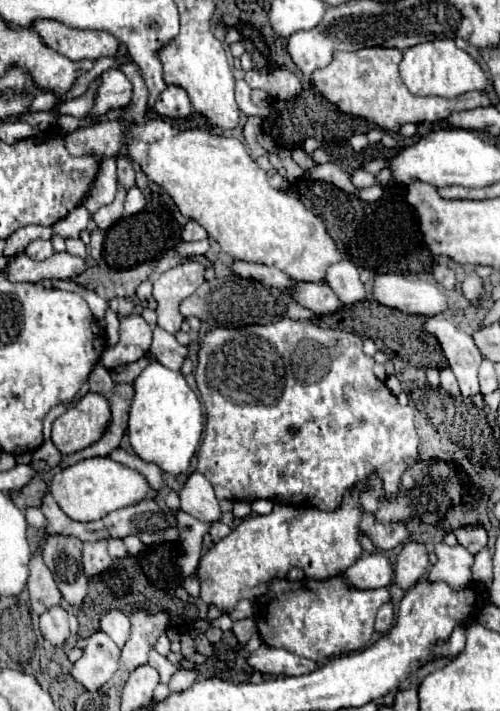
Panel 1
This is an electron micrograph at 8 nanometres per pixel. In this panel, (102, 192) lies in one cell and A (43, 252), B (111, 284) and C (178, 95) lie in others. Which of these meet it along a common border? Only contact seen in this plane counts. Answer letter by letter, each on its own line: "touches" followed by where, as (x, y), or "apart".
A: apart
B: apart
C: apart

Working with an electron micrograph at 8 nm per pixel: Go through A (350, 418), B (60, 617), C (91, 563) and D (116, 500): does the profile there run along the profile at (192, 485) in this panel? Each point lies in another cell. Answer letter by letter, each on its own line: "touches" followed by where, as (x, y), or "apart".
A: touches (209, 481)
B: apart
C: apart
D: apart

